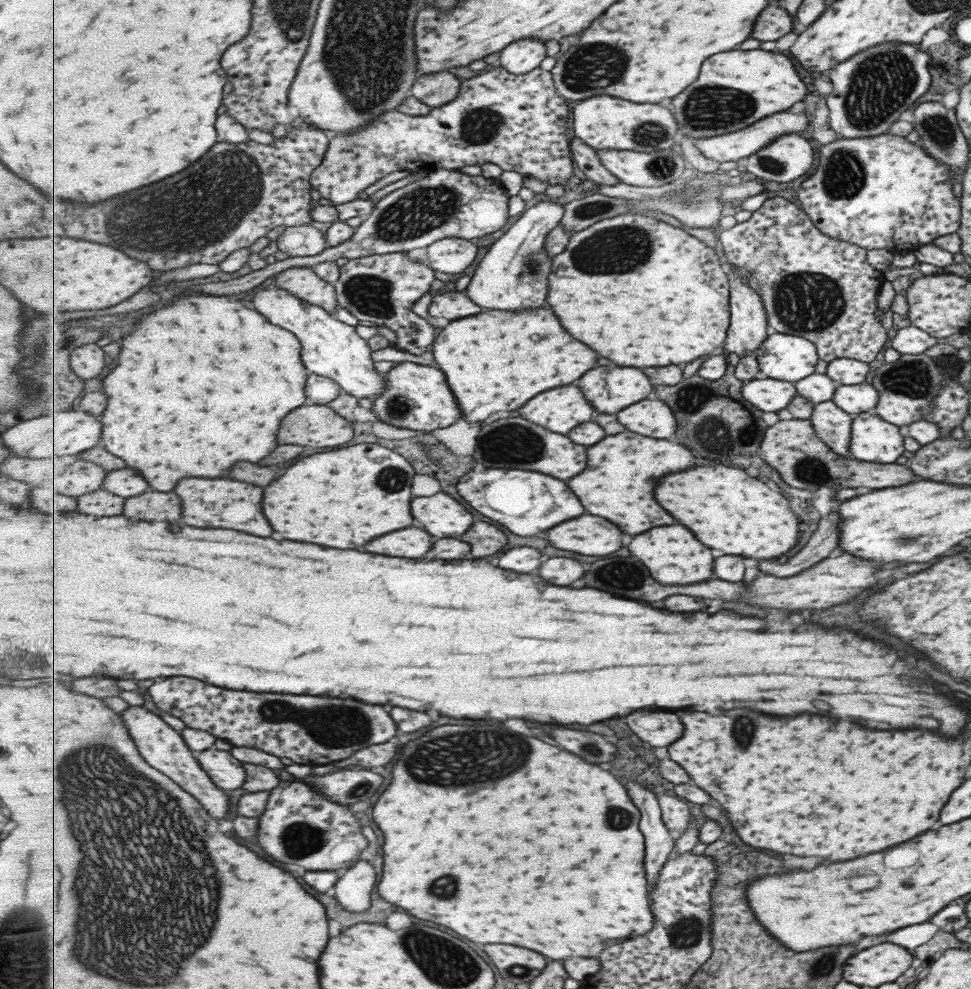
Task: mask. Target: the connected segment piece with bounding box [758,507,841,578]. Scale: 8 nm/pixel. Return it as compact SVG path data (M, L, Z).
M837 507L831 508L831 512L819 517L818 527L811 534L807 544L789 561L776 564L773 561L758 563L761 574L771 574L775 577L789 578L808 570L819 560L828 558L829 553L838 546L839 523L841 517L837 513Z

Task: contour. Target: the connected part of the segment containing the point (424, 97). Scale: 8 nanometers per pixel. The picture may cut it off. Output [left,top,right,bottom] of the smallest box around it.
[411,71,462,109]

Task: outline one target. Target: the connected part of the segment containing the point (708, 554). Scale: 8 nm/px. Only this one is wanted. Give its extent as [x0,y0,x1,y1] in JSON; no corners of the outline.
[629,524,715,586]

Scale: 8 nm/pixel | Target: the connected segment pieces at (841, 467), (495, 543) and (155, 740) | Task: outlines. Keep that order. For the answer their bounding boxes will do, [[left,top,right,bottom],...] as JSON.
[[761,419,915,491],[461,522,507,558],[122,706,231,820]]

